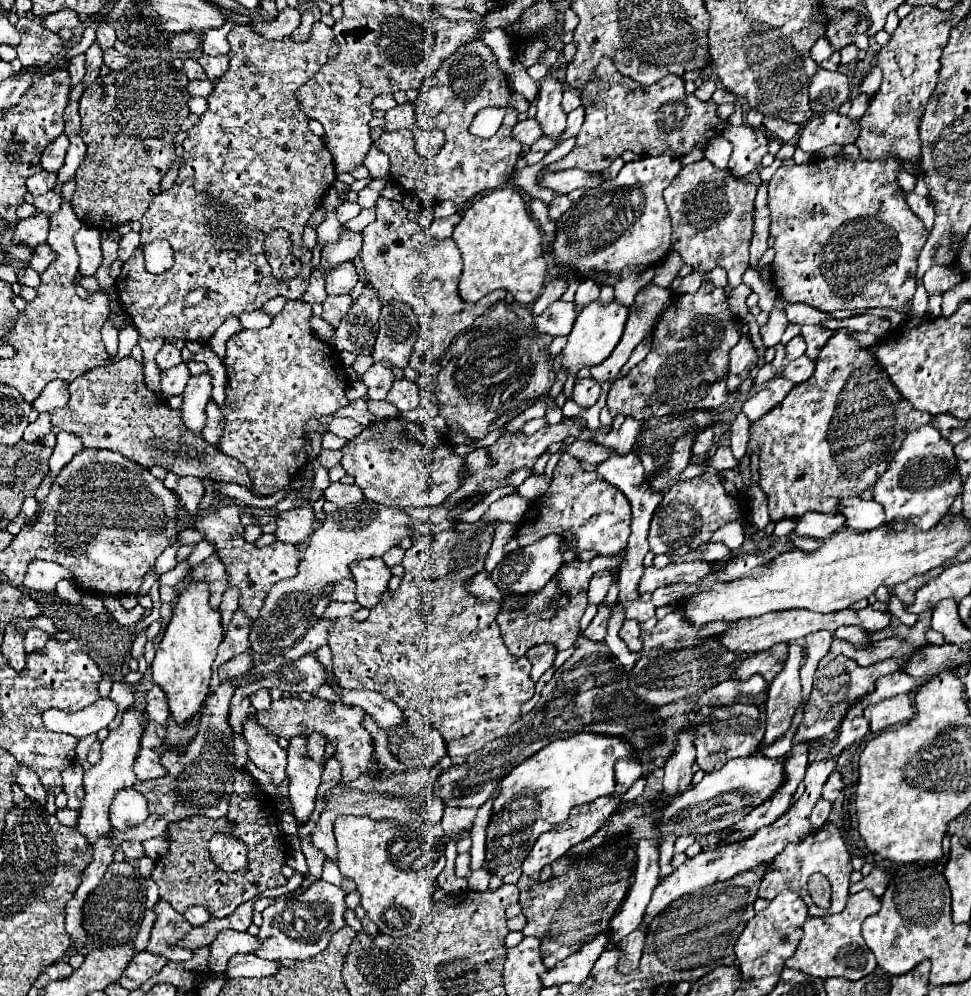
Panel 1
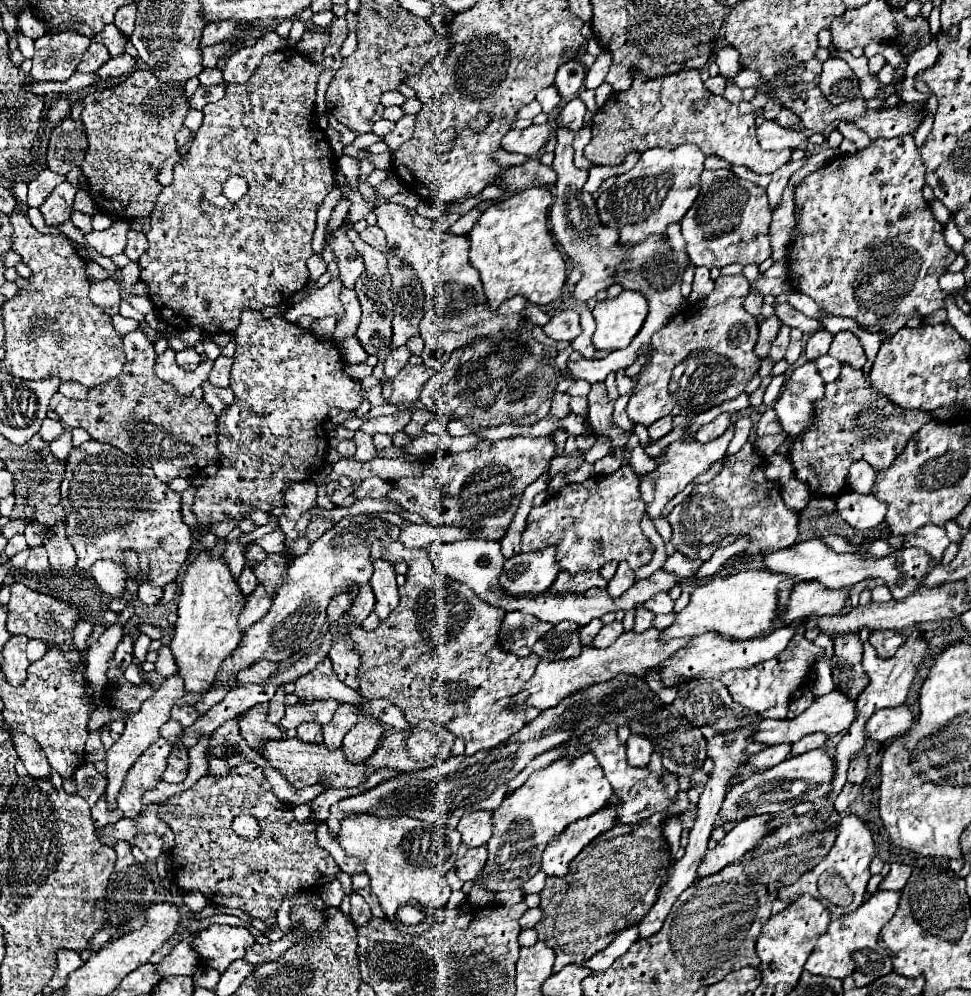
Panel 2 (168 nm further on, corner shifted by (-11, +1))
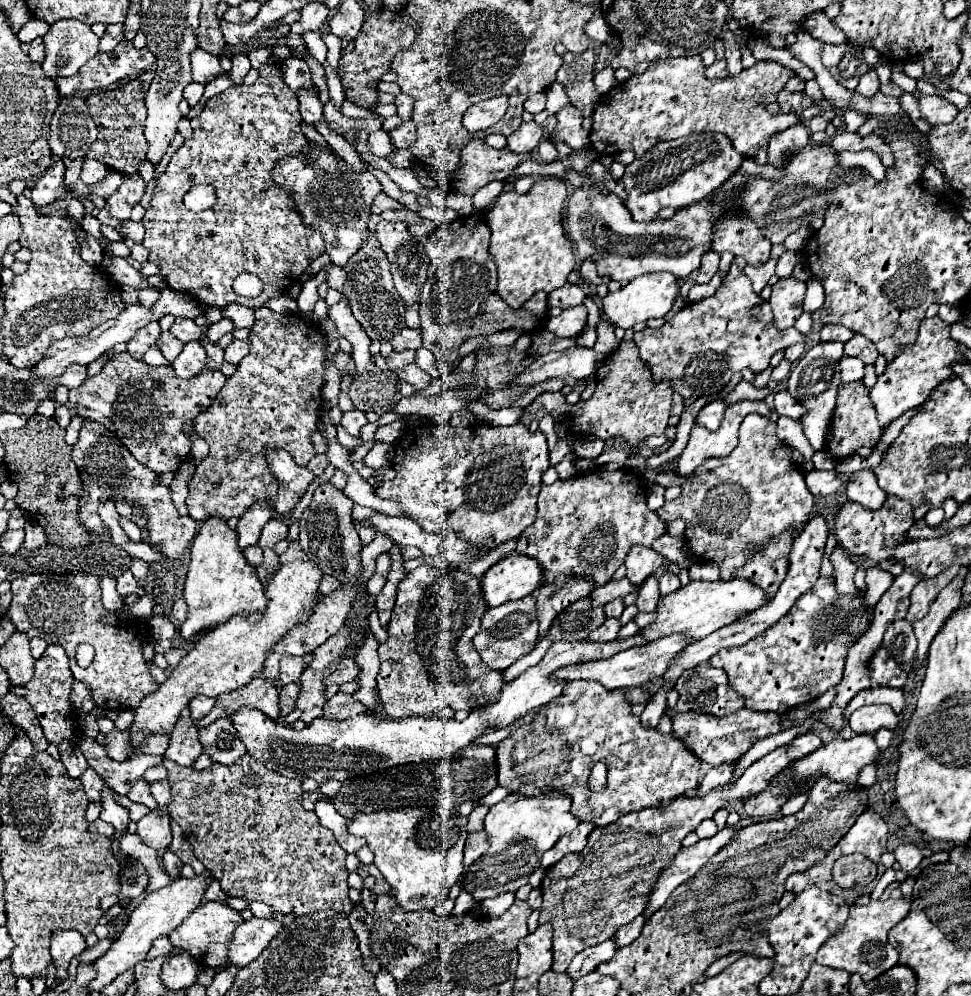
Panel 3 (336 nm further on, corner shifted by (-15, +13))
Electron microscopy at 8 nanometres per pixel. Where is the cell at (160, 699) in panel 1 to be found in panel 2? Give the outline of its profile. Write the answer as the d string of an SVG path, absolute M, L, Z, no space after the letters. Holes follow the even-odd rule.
M176 705L172 709L172 719L178 721L182 727L190 727L198 717L200 717L200 713L194 707L190 707L190 705L182 705L182 707Z

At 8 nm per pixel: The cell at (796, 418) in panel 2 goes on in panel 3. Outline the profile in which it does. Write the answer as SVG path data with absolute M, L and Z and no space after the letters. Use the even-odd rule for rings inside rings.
M820 343L816 347L812 347L810 351L804 353L804 357L796 363L796 367L792 369L786 389L788 393L800 401L800 405L806 407L806 413L800 417L802 429L806 439L810 441L810 445L820 451L824 447L824 437L826 437L826 429L828 429L828 417L832 417L832 409L836 405L836 391L840 385L840 371L836 369L836 361L840 361L842 357L842 343Z

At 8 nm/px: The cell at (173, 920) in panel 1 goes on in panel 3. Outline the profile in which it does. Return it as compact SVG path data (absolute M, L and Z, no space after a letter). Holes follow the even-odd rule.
M168 935L166 937L158 937L154 941L154 945L152 945L152 949L148 951L148 957L146 959L154 959L154 957L160 957L160 955L168 955L170 951L172 951L172 943L170 943Z

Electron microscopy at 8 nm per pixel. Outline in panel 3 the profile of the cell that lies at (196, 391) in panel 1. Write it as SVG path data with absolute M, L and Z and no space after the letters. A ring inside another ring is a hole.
M234 339L234 341L224 349L224 361L226 361L226 363L232 363L232 365L238 365L246 355L248 355L248 341Z

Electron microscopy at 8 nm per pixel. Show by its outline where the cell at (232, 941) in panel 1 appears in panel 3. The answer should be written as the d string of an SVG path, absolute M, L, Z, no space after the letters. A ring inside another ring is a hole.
M204 901L200 907L196 907L194 913L188 915L188 919L182 921L182 925L178 925L172 931L170 941L174 947L188 949L200 965L206 963L208 967L216 969L228 961L228 947L232 943L232 933L242 921L244 921L242 915L234 909L230 909L228 905L218 903L218 901Z

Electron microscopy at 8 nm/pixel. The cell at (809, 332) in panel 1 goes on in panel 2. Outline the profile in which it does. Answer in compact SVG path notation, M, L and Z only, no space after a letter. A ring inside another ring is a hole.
M840 331L838 335L834 335L834 341L830 345L828 355L832 355L838 361L848 363L848 365L852 365L856 369L862 369L864 363L866 363L864 349L862 349L858 337L854 333L850 333L850 331Z

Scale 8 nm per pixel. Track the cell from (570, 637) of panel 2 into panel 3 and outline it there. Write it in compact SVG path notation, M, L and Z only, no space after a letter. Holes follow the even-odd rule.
M588 597L572 603L568 609L564 609L552 621L548 635L544 635L542 641L538 641L534 645L534 649L526 655L528 667L536 665L544 657L548 647L556 641L584 641L584 639L588 639L588 635L592 631L596 631L604 623L604 619L606 617L604 617L602 607L592 609L592 605L588 605Z

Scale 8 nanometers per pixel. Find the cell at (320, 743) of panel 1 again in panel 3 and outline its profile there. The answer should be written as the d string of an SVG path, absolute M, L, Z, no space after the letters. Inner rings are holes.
M336 693L332 699L326 701L324 717L326 717L326 719L342 721L342 719L350 719L350 717L362 713L362 711L364 711L364 707L362 707L360 703L354 703L354 701L352 701L352 695Z

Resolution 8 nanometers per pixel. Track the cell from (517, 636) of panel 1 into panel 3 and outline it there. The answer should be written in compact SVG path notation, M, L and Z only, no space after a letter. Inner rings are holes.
M528 595L520 601L508 601L500 607L488 609L482 617L480 633L474 637L474 647L480 653L482 661L490 669L506 669L516 659L528 655L538 639L538 621L536 621L536 597Z

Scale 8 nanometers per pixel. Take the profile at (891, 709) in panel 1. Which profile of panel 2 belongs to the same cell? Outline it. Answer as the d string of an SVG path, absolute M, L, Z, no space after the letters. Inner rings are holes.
M906 705L892 707L892 709L880 709L868 719L866 737L884 743L888 739L896 739L908 733L912 723L914 723L912 711Z

